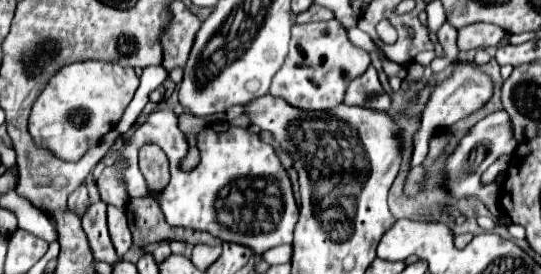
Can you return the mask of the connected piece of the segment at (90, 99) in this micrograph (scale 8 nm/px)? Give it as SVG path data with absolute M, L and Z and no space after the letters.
M79 61L65 65L43 89L39 99L33 105L31 117L29 117L29 133L37 147L49 149L55 157L63 161L79 161L91 147L99 145L101 137L107 135L111 129L117 127L117 121L121 119L125 107L133 99L133 93L139 85L139 77L131 67L121 67L117 63L107 61Z

